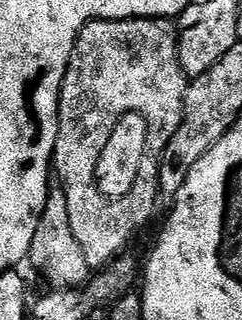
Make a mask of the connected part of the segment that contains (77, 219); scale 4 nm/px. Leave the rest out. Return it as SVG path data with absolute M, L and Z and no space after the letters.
M96 19L95 22L88 23L79 33L73 56L69 62L70 67L63 77L61 100L59 101L61 124L59 125L57 144L53 150L52 166L55 168L56 178L57 175L61 178L59 186L66 193L72 232L75 233L75 239L79 241L80 248L87 257L87 265L92 269L108 267L118 257L124 256L128 252L125 250L132 245L133 238L153 219L153 202L159 199L161 190L159 185L161 155L165 152L167 141L171 141L171 137L175 137L175 129L179 129L179 125L183 121L185 94L190 85L190 80L181 67L181 58L177 48L177 28L178 24L173 19Z

